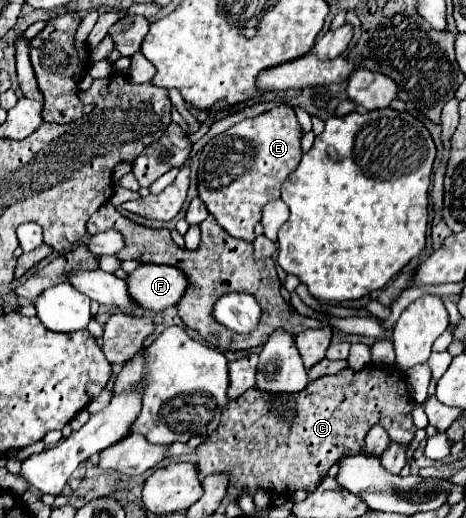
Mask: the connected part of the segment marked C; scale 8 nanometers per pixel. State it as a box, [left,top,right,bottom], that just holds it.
[197,366,415,500]

